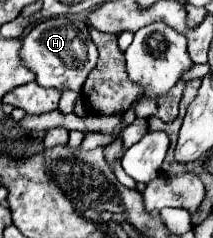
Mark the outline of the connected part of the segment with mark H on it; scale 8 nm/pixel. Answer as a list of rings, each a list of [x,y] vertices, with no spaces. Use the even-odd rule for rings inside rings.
[[[65,16],[49,18],[35,24],[29,34],[23,38],[21,46],[21,60],[37,74],[37,84],[43,88],[55,90],[73,90],[81,94],[87,74],[97,62],[97,50],[79,20],[69,20]]]

